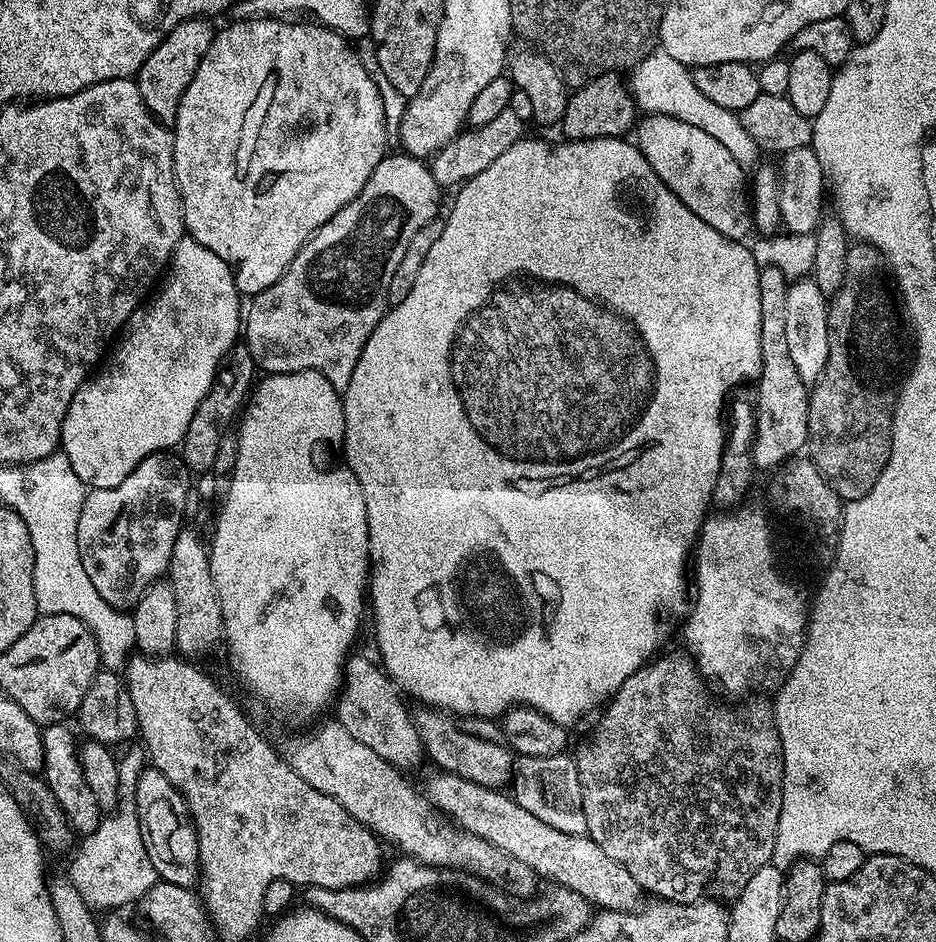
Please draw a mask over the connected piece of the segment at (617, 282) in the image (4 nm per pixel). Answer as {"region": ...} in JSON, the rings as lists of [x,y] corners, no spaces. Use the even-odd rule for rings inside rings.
{"region":[[[598,137],[598,138],[594,138],[594,139],[593,139],[593,140],[567,140],[567,139],[565,139],[565,140],[564,140],[564,141],[563,141],[563,142],[561,142],[561,143],[562,143],[562,144],[551,144],[551,142],[550,142],[550,141],[548,141],[548,140],[528,140],[528,139],[529,139],[529,138],[521,138],[521,140],[520,140],[520,141],[518,141],[518,142],[517,142],[517,144],[515,144],[515,145],[514,145],[514,146],[510,146],[510,150],[506,150],[506,151],[504,151],[504,153],[503,153],[503,154],[502,154],[502,155],[500,155],[500,157],[498,157],[498,158],[494,158],[494,162],[490,162],[490,166],[486,166],[486,170],[482,170],[482,174],[474,174],[474,178],[470,178],[470,179],[469,179],[469,180],[465,180],[465,181],[464,181],[464,183],[463,183],[463,184],[461,184],[461,185],[460,185],[460,187],[459,187],[459,189],[458,189],[458,191],[457,191],[457,192],[456,192],[456,193],[455,193],[455,196],[456,196],[456,195],[457,195],[457,196],[456,196],[456,201],[454,201],[454,202],[453,202],[453,204],[452,204],[452,209],[450,209],[450,210],[449,210],[449,212],[448,212],[448,216],[447,216],[447,215],[445,215],[445,216],[444,216],[444,217],[443,217],[443,222],[444,222],[444,229],[443,229],[443,230],[442,230],[442,234],[441,234],[441,235],[440,235],[440,236],[439,236],[439,238],[438,238],[438,242],[434,242],[434,246],[433,246],[433,248],[432,248],[432,249],[430,249],[430,254],[426,254],[426,262],[422,262],[422,270],[418,270],[418,278],[414,278],[414,286],[410,286],[410,294],[406,294],[406,298],[402,298],[402,302],[398,302],[398,303],[397,303],[397,304],[393,304],[393,305],[391,305],[391,307],[389,307],[389,308],[388,308],[388,309],[387,309],[387,311],[385,311],[385,313],[384,313],[384,316],[383,316],[383,318],[381,318],[381,319],[380,319],[380,321],[379,321],[379,322],[378,322],[378,326],[374,326],[374,334],[370,334],[370,338],[369,338],[369,339],[368,339],[368,341],[367,341],[367,342],[366,342],[366,346],[365,346],[365,347],[364,347],[364,349],[363,349],[363,350],[362,350],[362,354],[361,354],[361,355],[360,355],[360,357],[359,357],[359,358],[358,358],[358,366],[354,366],[354,374],[350,374],[350,386],[346,386],[346,390],[345,390],[345,391],[344,391],[344,393],[343,393],[343,394],[342,394],[342,399],[343,399],[343,401],[344,401],[344,439],[343,439],[343,441],[342,441],[342,447],[344,447],[344,461],[343,461],[343,463],[344,463],[344,464],[345,464],[345,465],[346,465],[346,466],[347,466],[347,467],[348,467],[348,469],[349,469],[349,470],[350,470],[350,471],[351,471],[351,472],[353,472],[353,473],[354,473],[354,474],[355,474],[355,476],[356,476],[356,477],[357,477],[357,478],[358,478],[358,482],[359,482],[359,483],[360,483],[360,485],[361,485],[361,486],[362,486],[362,494],[363,494],[363,495],[364,495],[364,501],[365,501],[365,502],[366,502],[366,510],[367,510],[367,511],[368,511],[368,563],[369,563],[369,565],[370,565],[370,620],[371,620],[371,616],[372,616],[372,620],[373,620],[373,622],[374,622],[374,623],[376,623],[376,648],[377,648],[377,650],[378,650],[378,651],[380,651],[380,656],[379,656],[379,655],[378,655],[378,660],[379,660],[379,663],[380,663],[380,664],[381,664],[381,665],[382,665],[382,667],[383,667],[383,669],[384,669],[384,671],[385,671],[385,672],[387,672],[387,674],[388,674],[388,676],[389,676],[389,678],[391,678],[391,680],[392,680],[392,683],[393,683],[393,684],[395,684],[395,685],[396,685],[396,687],[397,687],[397,689],[399,689],[399,691],[400,691],[400,692],[401,692],[401,693],[404,693],[404,694],[407,694],[407,692],[409,692],[409,694],[410,694],[410,695],[412,695],[412,696],[413,696],[413,698],[414,698],[414,699],[416,699],[416,700],[420,700],[420,701],[416,701],[416,702],[419,702],[419,703],[420,703],[420,704],[421,704],[421,705],[424,705],[424,706],[427,706],[427,707],[430,707],[430,708],[442,708],[442,709],[445,709],[445,710],[447,710],[447,711],[449,711],[449,712],[454,712],[454,713],[456,713],[456,715],[457,715],[457,716],[483,716],[483,717],[485,717],[485,718],[500,718],[500,717],[503,717],[503,715],[504,715],[504,713],[505,713],[505,712],[507,712],[507,711],[508,711],[508,709],[510,709],[510,708],[519,708],[519,707],[521,707],[521,708],[533,708],[533,709],[534,709],[534,710],[538,710],[538,711],[539,711],[539,712],[541,712],[541,713],[542,713],[542,714],[546,714],[546,718],[550,718],[550,719],[551,719],[551,720],[553,720],[553,721],[554,721],[554,722],[558,722],[558,723],[559,723],[559,724],[563,724],[563,725],[565,725],[565,726],[572,726],[572,723],[574,723],[574,722],[575,722],[575,720],[576,720],[576,719],[578,719],[578,718],[579,718],[579,716],[582,716],[582,715],[584,715],[584,714],[585,714],[585,713],[586,713],[586,712],[588,712],[588,711],[590,711],[590,710],[591,710],[591,708],[596,708],[596,707],[598,707],[598,708],[597,708],[597,709],[599,709],[599,708],[600,708],[600,707],[601,707],[601,705],[603,705],[603,704],[604,704],[604,703],[605,703],[605,702],[607,702],[607,701],[609,701],[609,700],[611,700],[611,698],[612,698],[612,696],[613,696],[613,694],[614,694],[614,693],[616,693],[616,692],[617,692],[617,691],[618,691],[618,689],[619,689],[619,688],[620,688],[620,687],[621,687],[621,686],[622,686],[622,682],[626,682],[626,678],[630,678],[630,674],[634,674],[634,673],[635,673],[635,672],[637,672],[637,671],[638,671],[638,670],[639,670],[639,668],[642,668],[642,667],[644,667],[644,665],[645,665],[645,664],[647,664],[647,663],[649,663],[649,661],[651,661],[651,660],[652,660],[652,659],[653,659],[653,657],[655,657],[655,656],[656,656],[656,655],[657,655],[657,652],[656,652],[656,650],[657,650],[657,648],[658,648],[658,646],[659,646],[659,644],[660,644],[660,643],[662,643],[662,642],[663,642],[663,640],[664,640],[664,639],[666,639],[666,638],[667,638],[667,636],[668,636],[668,635],[670,635],[670,634],[671,634],[671,632],[672,632],[672,623],[674,623],[674,622],[675,622],[675,620],[676,620],[676,619],[678,619],[678,620],[677,620],[677,621],[679,621],[679,620],[680,620],[680,619],[681,619],[681,616],[682,616],[682,613],[683,613],[683,612],[684,612],[684,611],[685,611],[685,608],[686,608],[686,596],[685,596],[685,600],[684,600],[684,591],[686,591],[686,590],[687,590],[687,588],[688,588],[688,591],[689,591],[689,588],[690,588],[690,584],[689,584],[689,581],[688,581],[688,580],[687,580],[687,579],[686,579],[686,573],[687,573],[687,572],[688,572],[688,571],[689,571],[689,568],[690,568],[690,549],[691,549],[691,548],[692,548],[692,547],[693,547],[693,545],[695,545],[695,543],[696,543],[696,538],[697,538],[697,536],[699,536],[699,535],[700,535],[700,528],[701,528],[701,527],[702,527],[702,525],[703,525],[703,524],[704,524],[704,521],[705,521],[705,519],[706,519],[706,517],[707,517],[707,516],[708,516],[708,515],[709,515],[709,512],[710,512],[710,505],[711,505],[711,504],[712,504],[712,491],[713,491],[713,490],[714,490],[714,482],[718,482],[718,466],[719,466],[719,465],[720,465],[720,463],[721,463],[721,462],[722,462],[722,450],[723,450],[723,449],[724,449],[724,437],[725,437],[725,435],[726,435],[726,420],[725,420],[725,416],[726,416],[726,401],[727,401],[727,400],[728,400],[728,399],[729,399],[729,396],[730,396],[730,393],[731,393],[731,392],[732,392],[732,391],[733,391],[733,389],[732,389],[732,390],[731,390],[731,388],[732,388],[732,387],[734,387],[734,386],[735,386],[735,384],[736,384],[736,383],[740,383],[740,384],[744,384],[744,383],[746,383],[746,382],[747,382],[747,380],[752,380],[752,381],[755,381],[755,380],[756,380],[756,379],[757,379],[757,377],[759,377],[759,375],[760,375],[760,367],[761,367],[761,366],[762,366],[762,298],[758,298],[758,274],[759,274],[759,273],[760,273],[760,269],[761,269],[761,265],[760,265],[760,264],[759,264],[759,263],[757,263],[757,264],[756,264],[756,260],[755,260],[755,258],[754,258],[754,257],[752,257],[752,252],[751,252],[751,250],[750,250],[750,249],[748,249],[748,248],[747,248],[747,247],[748,247],[748,246],[749,246],[749,245],[748,245],[748,244],[747,244],[747,243],[744,243],[744,242],[741,242],[741,241],[739,241],[739,240],[731,240],[731,239],[730,239],[730,238],[726,238],[726,237],[725,237],[725,236],[723,236],[723,235],[722,235],[722,234],[718,234],[718,230],[714,230],[714,226],[706,226],[706,222],[702,222],[702,218],[698,218],[698,214],[694,214],[694,210],[690,210],[690,209],[689,209],[689,208],[688,208],[688,207],[686,207],[686,205],[684,205],[684,204],[683,204],[683,203],[682,203],[682,201],[680,201],[680,199],[678,199],[678,198],[677,198],[677,196],[676,196],[676,195],[675,195],[675,194],[674,194],[674,193],[672,193],[672,191],[671,191],[671,190],[669,190],[669,189],[668,189],[668,188],[667,188],[667,186],[666,186],[666,185],[664,185],[664,183],[663,183],[663,182],[662,182],[662,178],[658,178],[658,174],[654,174],[654,170],[653,170],[653,169],[652,169],[652,167],[651,167],[651,166],[650,166],[650,162],[646,162],[646,158],[645,158],[645,157],[644,157],[644,155],[643,155],[643,154],[642,154],[642,153],[641,153],[641,152],[640,152],[640,150],[639,150],[639,147],[637,147],[637,145],[636,145],[636,144],[635,144],[635,143],[633,143],[633,141],[632,141],[632,140],[631,140],[631,139],[628,139],[628,138],[621,138],[621,137]]]}

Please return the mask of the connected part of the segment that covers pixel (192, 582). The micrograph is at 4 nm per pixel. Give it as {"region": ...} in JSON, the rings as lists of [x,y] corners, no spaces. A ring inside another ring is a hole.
{"region":[[[181,527],[178,538],[174,538],[174,550],[170,554],[166,579],[174,590],[174,603],[178,606],[175,651],[181,657],[196,658],[192,656],[200,656],[210,651],[212,644],[221,643],[224,623],[218,590],[214,590],[214,578],[210,574],[209,547],[205,537],[203,540],[194,529],[188,527]]]}

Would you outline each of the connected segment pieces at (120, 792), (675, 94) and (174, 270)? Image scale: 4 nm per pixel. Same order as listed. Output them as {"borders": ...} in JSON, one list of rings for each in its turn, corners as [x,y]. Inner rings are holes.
{"borders":[[[[139,737],[134,739],[121,740],[116,746],[117,757],[117,802],[114,811],[107,813],[93,834],[83,837],[77,848],[76,854],[66,875],[69,881],[74,884],[82,900],[93,911],[114,912],[122,910],[120,908],[132,903],[137,903],[150,889],[160,882],[154,866],[151,865],[150,856],[146,853],[145,842],[142,841],[141,823],[138,822],[137,816],[137,788],[138,778],[147,767],[147,752],[144,743]]],[[[663,50],[654,51],[631,69],[630,76],[632,76],[630,91],[641,113],[669,116],[697,126],[698,129],[706,131],[710,137],[721,142],[745,172],[755,169],[761,159],[762,150],[754,142],[754,138],[746,133],[735,113],[711,101],[698,86],[695,86],[690,69],[682,62],[678,62],[678,58],[670,58],[670,54],[666,54]]],[[[187,234],[181,236],[178,243],[174,246],[172,258],[169,260],[166,269],[166,275],[163,277],[159,288],[151,299],[141,303],[140,307],[132,311],[128,323],[124,325],[118,339],[115,341],[114,347],[111,349],[111,352],[113,351],[112,357],[110,357],[110,352],[107,359],[99,365],[95,375],[76,391],[70,406],[66,410],[66,418],[62,422],[62,430],[60,431],[60,448],[64,456],[70,458],[70,466],[74,466],[74,474],[78,474],[78,478],[82,478],[82,482],[89,489],[118,486],[118,482],[126,482],[126,478],[130,478],[130,474],[147,456],[153,456],[155,452],[167,452],[175,449],[182,443],[186,434],[186,426],[190,426],[190,418],[194,418],[194,410],[198,410],[198,402],[202,402],[202,398],[206,398],[206,394],[210,390],[217,372],[220,370],[220,365],[224,363],[228,351],[236,347],[238,337],[241,335],[242,304],[240,308],[240,300],[242,301],[242,294],[236,288],[236,277],[232,267],[222,258],[218,258],[218,254],[214,254],[214,250],[206,250],[206,246],[202,246],[202,242],[193,240]]]]}

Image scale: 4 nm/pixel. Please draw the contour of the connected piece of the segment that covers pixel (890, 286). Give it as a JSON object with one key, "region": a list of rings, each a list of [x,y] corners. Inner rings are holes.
{"region":[[[853,243],[846,254],[846,278],[828,305],[830,354],[826,358],[826,370],[822,370],[808,394],[806,445],[807,455],[844,502],[870,494],[890,458],[894,410],[914,359],[914,333],[900,305],[901,300],[898,281],[885,256],[872,244]]]}

